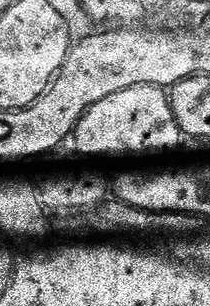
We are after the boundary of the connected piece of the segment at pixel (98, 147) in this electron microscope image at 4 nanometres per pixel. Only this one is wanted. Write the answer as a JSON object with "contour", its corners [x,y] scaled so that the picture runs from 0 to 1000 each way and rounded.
{"contour":[[[657,281],[595,288],[595,301],[538,301],[538,314],[500,314],[467,340],[443,340],[405,379],[357,408],[348,467],[381,490],[371,500],[400,520],[567,516],[590,503],[605,516],[700,516],[714,503],[776,503],[790,490],[833,490],[852,461],[876,461],[881,441],[824,379],[814,324],[800,297],[767,281]]]}

